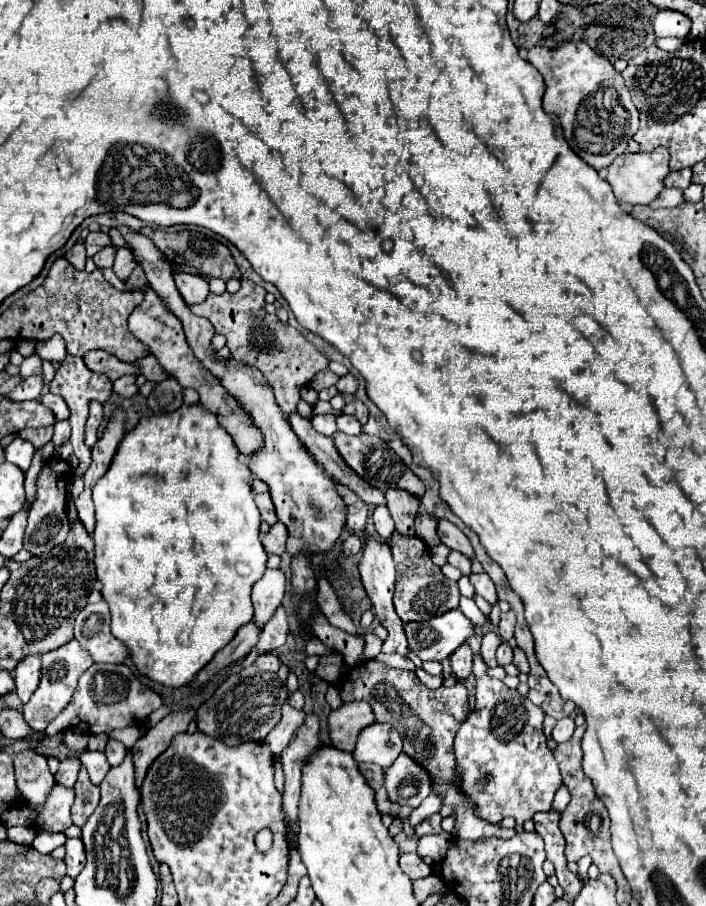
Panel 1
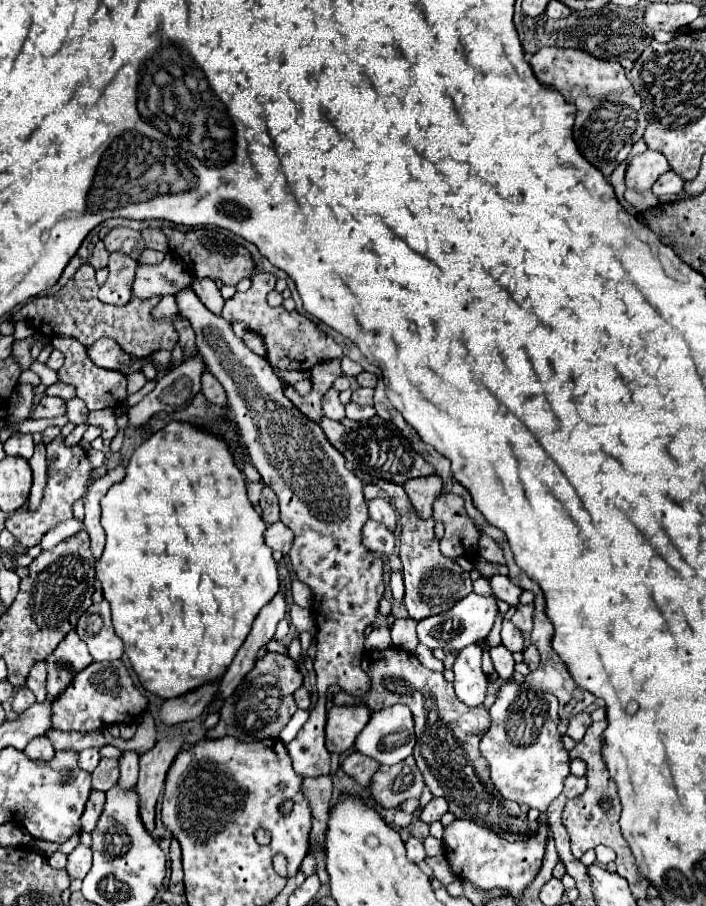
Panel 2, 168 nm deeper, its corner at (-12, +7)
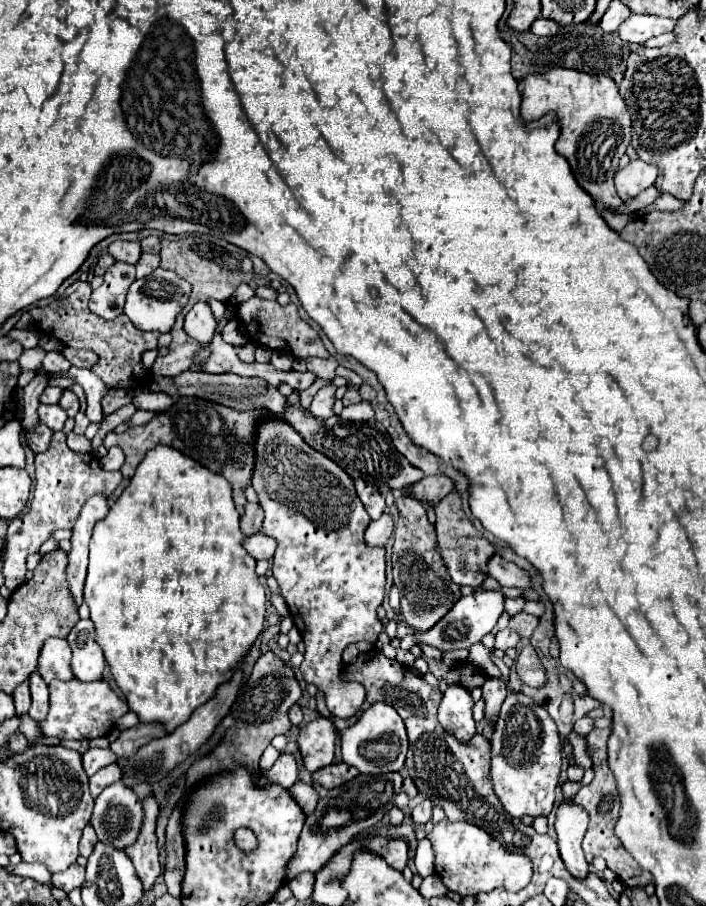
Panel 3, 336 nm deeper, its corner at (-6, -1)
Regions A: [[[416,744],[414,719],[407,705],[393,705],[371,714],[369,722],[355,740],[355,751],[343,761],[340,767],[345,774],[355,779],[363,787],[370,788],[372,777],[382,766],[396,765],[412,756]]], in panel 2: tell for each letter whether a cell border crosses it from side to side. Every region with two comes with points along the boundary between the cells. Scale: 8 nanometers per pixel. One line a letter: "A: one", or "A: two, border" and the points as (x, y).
A: two, border (356, 750), (371, 756), (381, 766)

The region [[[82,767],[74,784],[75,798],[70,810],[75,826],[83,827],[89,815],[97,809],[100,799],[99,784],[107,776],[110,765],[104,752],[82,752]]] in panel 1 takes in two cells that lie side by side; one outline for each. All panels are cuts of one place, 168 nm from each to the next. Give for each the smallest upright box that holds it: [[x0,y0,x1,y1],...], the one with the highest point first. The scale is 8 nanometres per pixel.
[[79,750,110,785],[70,767,100,827]]

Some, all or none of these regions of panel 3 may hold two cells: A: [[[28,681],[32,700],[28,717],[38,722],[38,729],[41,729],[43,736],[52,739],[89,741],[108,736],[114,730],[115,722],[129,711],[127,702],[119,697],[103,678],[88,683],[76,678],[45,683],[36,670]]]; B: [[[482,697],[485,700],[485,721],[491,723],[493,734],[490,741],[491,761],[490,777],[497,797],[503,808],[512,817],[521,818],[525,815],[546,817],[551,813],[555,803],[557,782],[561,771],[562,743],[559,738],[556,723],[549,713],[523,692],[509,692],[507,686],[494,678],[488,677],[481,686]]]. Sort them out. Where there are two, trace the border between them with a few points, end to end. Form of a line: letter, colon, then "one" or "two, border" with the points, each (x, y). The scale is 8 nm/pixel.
A: two, border (48, 683), (49, 705), (46, 717), (38, 722)
B: two, border (509, 692), (501, 704), (498, 717), (493, 726)

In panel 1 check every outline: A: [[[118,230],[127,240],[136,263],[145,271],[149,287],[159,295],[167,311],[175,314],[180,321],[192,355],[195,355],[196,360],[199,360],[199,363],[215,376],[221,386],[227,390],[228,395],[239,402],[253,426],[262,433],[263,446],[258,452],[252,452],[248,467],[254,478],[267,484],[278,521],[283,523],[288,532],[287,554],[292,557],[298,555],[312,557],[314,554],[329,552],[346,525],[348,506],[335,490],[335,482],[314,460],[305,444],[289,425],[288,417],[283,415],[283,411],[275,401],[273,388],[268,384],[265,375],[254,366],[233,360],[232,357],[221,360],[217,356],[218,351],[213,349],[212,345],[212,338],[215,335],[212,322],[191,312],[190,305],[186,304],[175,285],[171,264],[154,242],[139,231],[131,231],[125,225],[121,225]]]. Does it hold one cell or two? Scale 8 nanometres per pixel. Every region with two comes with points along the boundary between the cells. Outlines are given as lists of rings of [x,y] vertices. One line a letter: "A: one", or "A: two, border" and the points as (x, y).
A: one

